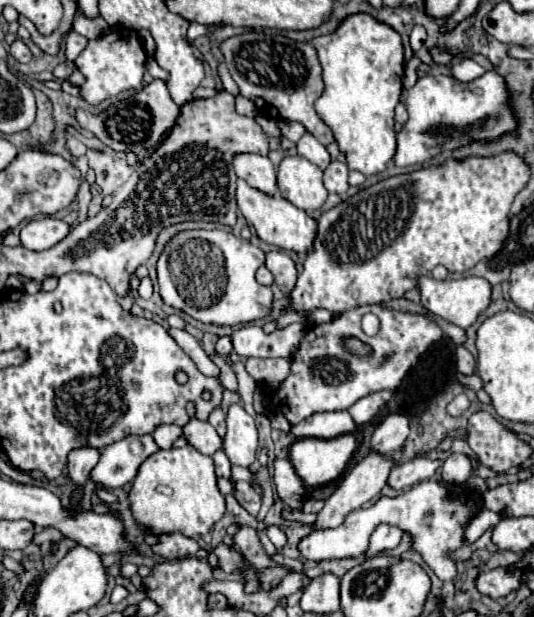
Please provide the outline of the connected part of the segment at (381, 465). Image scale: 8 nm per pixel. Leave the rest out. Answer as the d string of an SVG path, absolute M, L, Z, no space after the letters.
M369 451L367 457L363 457L351 471L345 473L343 481L337 485L337 489L333 491L333 495L325 501L325 507L319 511L317 521L315 521L315 529L325 529L325 527L337 527L343 523L345 515L353 509L363 507L363 503L373 501L375 497L379 497L381 489L387 483L387 477L391 473L391 469L395 467L395 459L391 455L381 455L377 451Z

